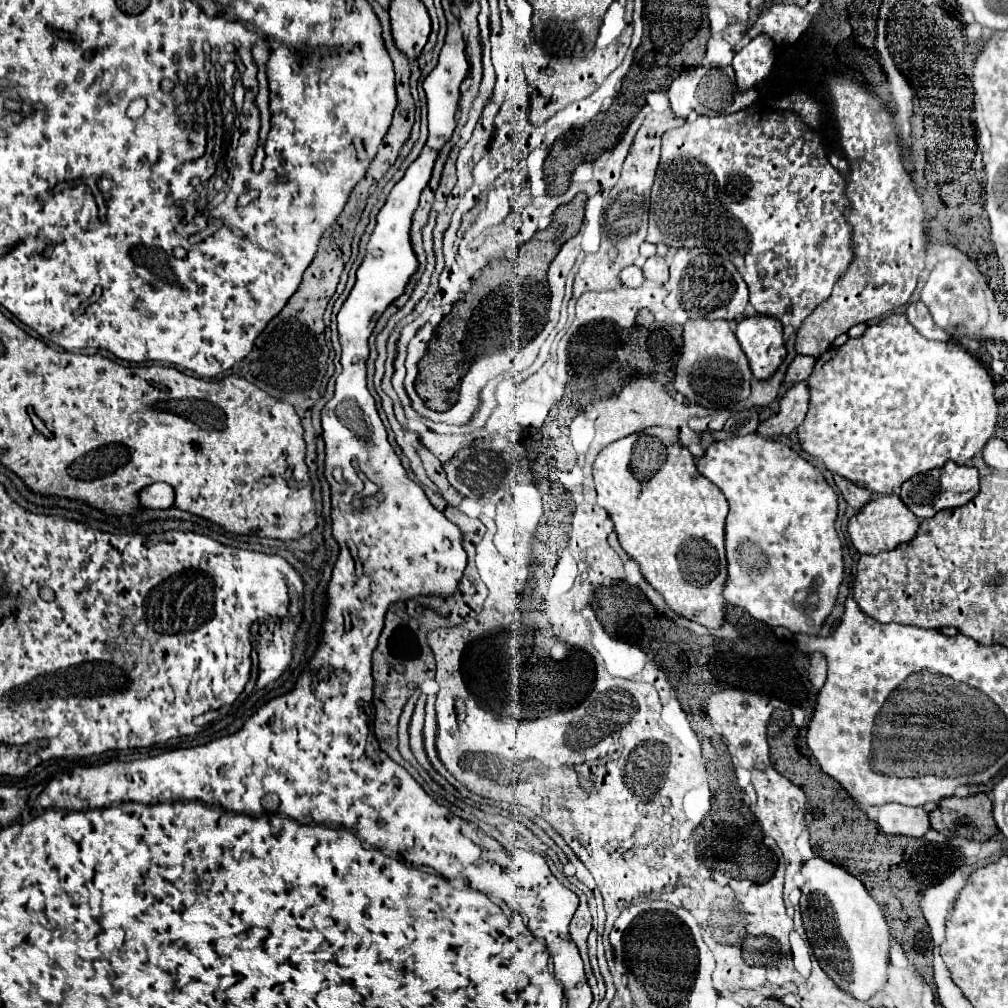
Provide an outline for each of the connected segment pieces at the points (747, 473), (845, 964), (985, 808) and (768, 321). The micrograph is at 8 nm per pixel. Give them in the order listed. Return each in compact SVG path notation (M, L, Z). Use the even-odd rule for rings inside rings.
M754 434L714 442L706 450L704 458L698 460L698 472L712 480L730 504L725 524L728 576L724 598L730 604L746 608L750 616L766 622L771 628L784 627L793 634L818 636L826 616L836 604L838 590L844 580L842 546L834 528L838 512L836 492L826 484L820 470L800 458L786 444Z
M816 856L802 866L802 874L806 880L802 886L802 900L800 900L802 924L816 960L840 990L862 1002L870 1000L886 984L886 970L890 956L890 928L884 918L884 912L880 910L878 902L868 894L864 884L858 878L850 876L844 868L838 868Z
M984 792L966 798L946 798L930 812L930 824L936 832L948 838L966 838L976 842L986 842L1000 832L992 820L992 802Z
M748 316L736 324L736 338L758 380L768 380L786 358L782 324L776 318Z

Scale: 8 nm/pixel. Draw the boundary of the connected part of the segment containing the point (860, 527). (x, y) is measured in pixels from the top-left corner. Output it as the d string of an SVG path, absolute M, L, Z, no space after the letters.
M888 494L876 500L870 500L856 516L848 522L848 532L854 548L860 554L878 554L884 550L894 550L898 544L910 542L918 532L920 520L912 516L912 512L904 506L904 502L896 494Z

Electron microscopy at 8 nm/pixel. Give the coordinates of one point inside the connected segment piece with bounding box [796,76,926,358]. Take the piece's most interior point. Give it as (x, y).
(887, 217)

